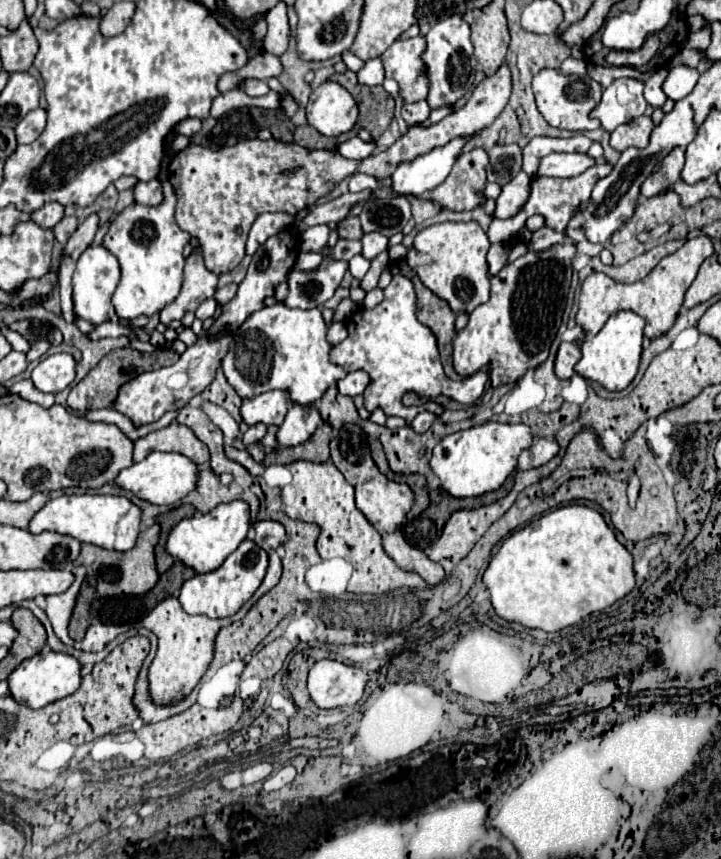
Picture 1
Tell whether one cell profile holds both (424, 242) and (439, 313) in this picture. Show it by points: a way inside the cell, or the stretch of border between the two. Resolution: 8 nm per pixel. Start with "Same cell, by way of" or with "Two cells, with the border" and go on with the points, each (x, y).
Two cells, with the border (405, 259), (407, 264), (417, 273), (421, 282), (439, 298), (446, 300), (449, 306), (458, 313)

